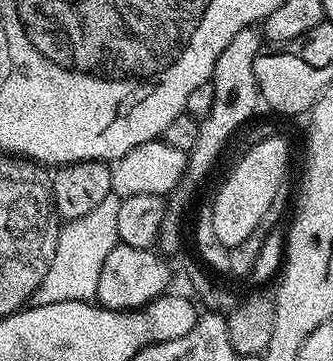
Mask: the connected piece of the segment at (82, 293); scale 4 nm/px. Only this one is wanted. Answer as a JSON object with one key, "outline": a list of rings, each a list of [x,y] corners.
{"outline":[[[113,194],[106,198],[104,207],[90,210],[86,218],[69,220],[58,234],[58,250],[54,250],[54,262],[50,262],[50,270],[46,278],[42,278],[42,286],[38,286],[34,297],[37,305],[54,302],[74,302],[75,300],[96,300],[98,290],[98,274],[102,274],[110,250],[120,243],[118,238],[118,206],[121,197]]]}

